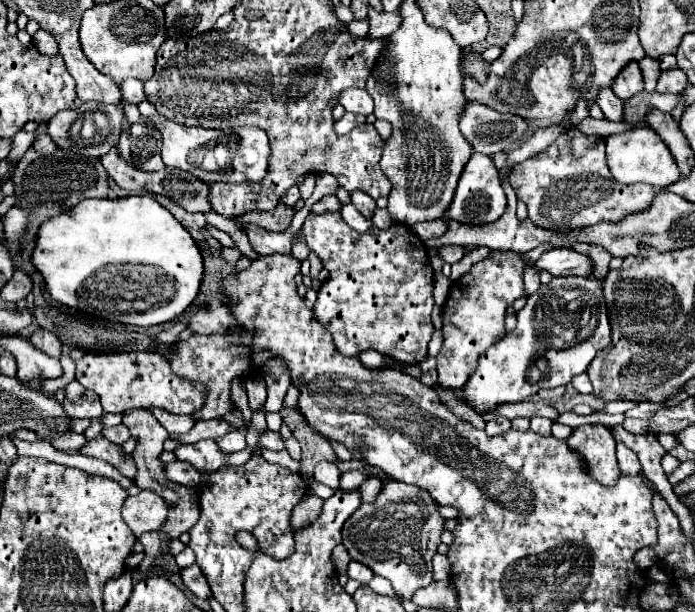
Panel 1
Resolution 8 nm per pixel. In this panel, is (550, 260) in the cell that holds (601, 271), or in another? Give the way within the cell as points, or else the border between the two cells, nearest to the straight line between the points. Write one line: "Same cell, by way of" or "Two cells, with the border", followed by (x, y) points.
Two cells, with the border (572, 248), (575, 251), (578, 251), (579, 253), (584, 253), (584, 256), (589, 256), (594, 261), (594, 274), (592, 274), (592, 276)

